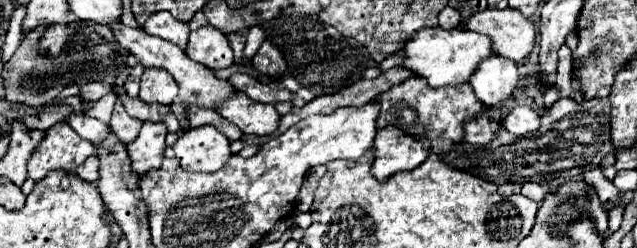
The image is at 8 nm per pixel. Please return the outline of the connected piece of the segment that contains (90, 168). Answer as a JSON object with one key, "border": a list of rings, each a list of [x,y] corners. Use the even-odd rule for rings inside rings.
{"border":[[[90,155],[90,157],[76,169],[76,175],[78,175],[80,179],[86,179],[86,181],[96,181],[96,179],[98,179],[98,165],[100,165],[98,155]]]}

